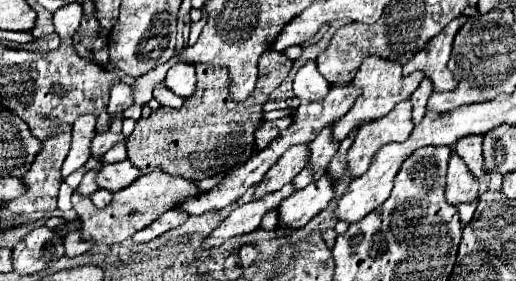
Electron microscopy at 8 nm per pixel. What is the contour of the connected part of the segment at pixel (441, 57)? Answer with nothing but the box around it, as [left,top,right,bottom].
[403,16,465,92]

